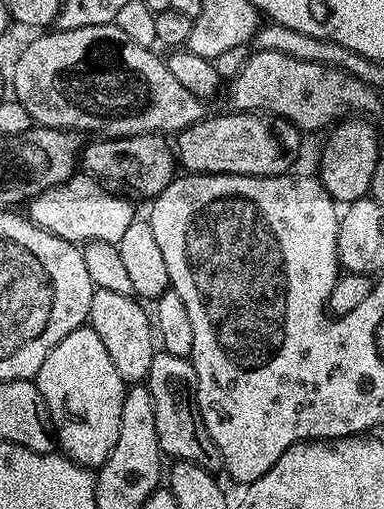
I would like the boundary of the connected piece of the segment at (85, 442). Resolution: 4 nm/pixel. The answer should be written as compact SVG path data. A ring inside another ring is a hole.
M85 324L67 334L42 360L34 381L52 417L59 453L85 468L103 466L118 444L126 383L118 376L98 332Z

